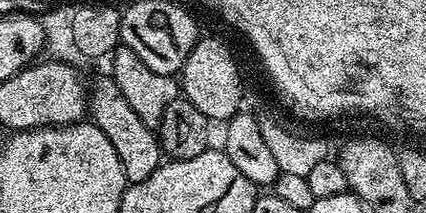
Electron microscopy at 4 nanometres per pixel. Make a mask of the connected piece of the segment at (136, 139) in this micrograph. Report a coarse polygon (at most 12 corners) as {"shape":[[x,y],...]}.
{"shape":[[113,78],[91,87],[87,111],[115,145],[129,183],[161,166],[154,128]]}

